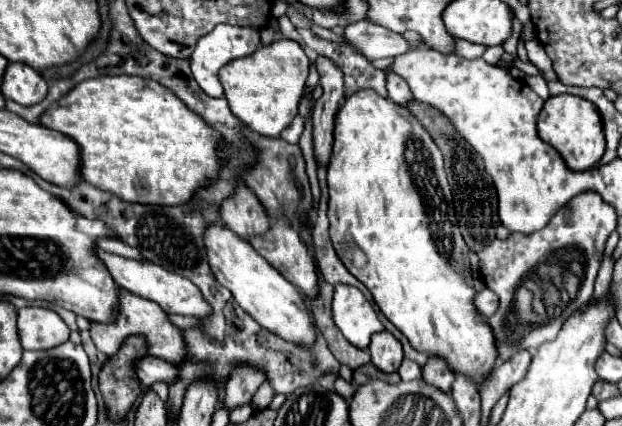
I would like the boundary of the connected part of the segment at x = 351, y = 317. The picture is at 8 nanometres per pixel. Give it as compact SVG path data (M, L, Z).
M335 286L333 294L333 320L341 334L359 348L369 346L369 338L375 332L383 332L373 306L365 300L363 292L355 286Z

